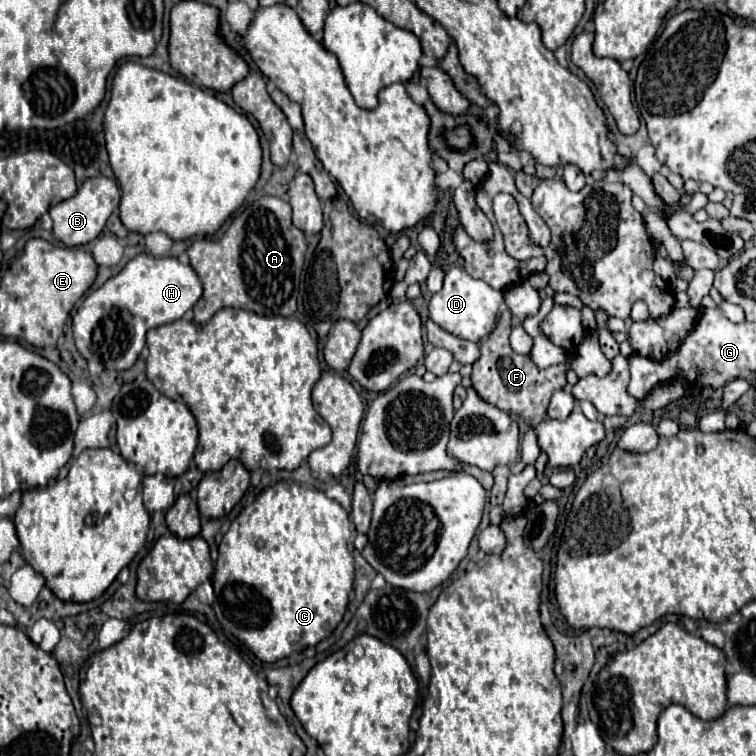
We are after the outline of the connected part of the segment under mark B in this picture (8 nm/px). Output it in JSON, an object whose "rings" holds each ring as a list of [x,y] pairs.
{"rings":[[[105,176],[85,180],[85,184],[77,190],[77,194],[73,198],[63,200],[49,210],[49,216],[53,220],[55,238],[59,242],[63,242],[65,246],[81,246],[81,244],[95,240],[101,234],[101,230],[105,228],[107,218],[119,206],[119,200],[121,200],[121,190],[115,180],[109,180]]]}

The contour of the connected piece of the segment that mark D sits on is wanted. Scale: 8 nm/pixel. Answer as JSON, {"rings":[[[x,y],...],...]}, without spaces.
{"rings":[[[455,266],[445,274],[443,288],[437,294],[433,294],[433,298],[429,302],[429,318],[457,338],[479,342],[481,338],[489,336],[491,330],[495,328],[497,312],[499,312],[503,300],[505,300],[503,292],[493,290],[483,280],[475,280],[465,270]]]}

